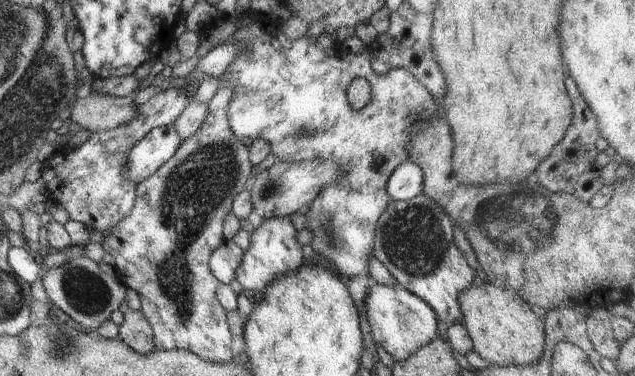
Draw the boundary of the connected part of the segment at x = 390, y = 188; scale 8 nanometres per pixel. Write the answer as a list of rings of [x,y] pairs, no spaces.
[[[409,160],[397,166],[386,183],[387,195],[393,201],[407,201],[422,193],[421,168]]]

